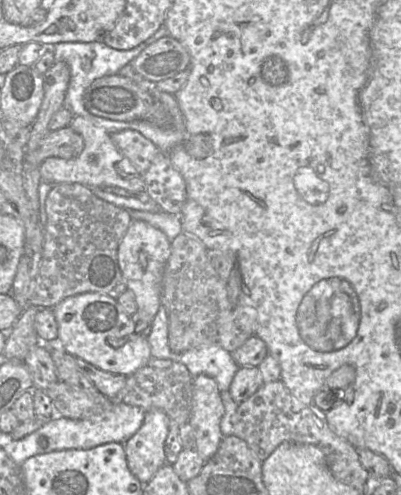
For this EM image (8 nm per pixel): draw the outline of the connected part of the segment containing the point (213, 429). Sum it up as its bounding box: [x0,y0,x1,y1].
[189,374,225,461]

